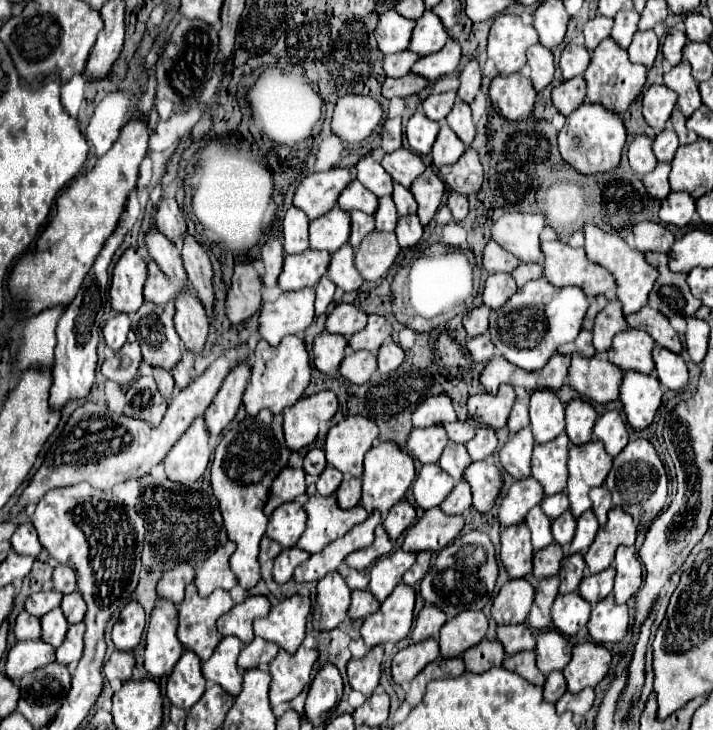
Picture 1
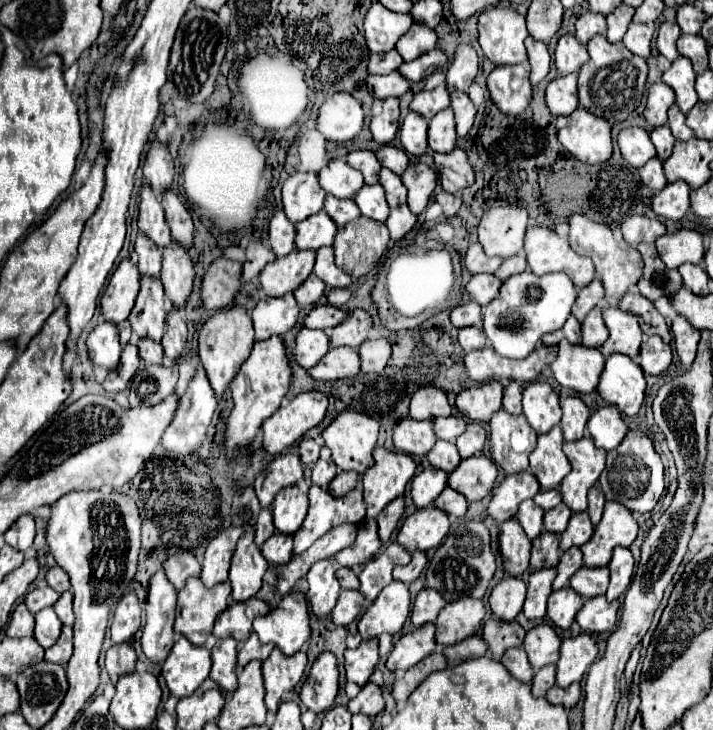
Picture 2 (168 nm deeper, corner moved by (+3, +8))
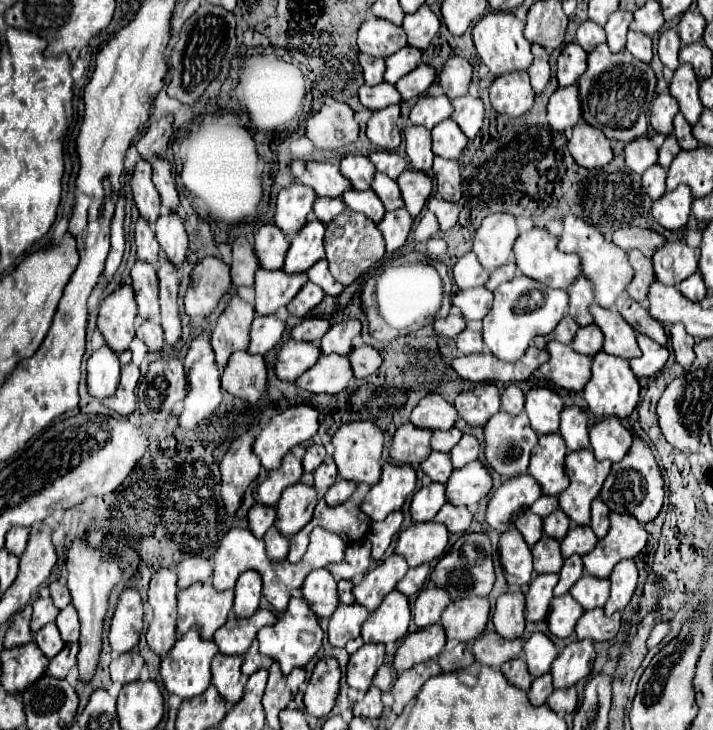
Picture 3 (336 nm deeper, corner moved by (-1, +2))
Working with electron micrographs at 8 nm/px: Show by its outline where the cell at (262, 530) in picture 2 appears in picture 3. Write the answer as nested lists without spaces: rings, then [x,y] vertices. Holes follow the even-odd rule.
[[[254,504],[248,510],[248,522],[250,522],[250,530],[254,532],[254,536],[262,538],[266,534],[266,530],[272,528],[274,522],[276,522],[276,510],[274,510],[274,506]]]

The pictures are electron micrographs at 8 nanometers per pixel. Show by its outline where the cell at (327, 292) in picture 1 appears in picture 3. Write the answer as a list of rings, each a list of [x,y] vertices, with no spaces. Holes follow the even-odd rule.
[[[306,282],[306,284],[302,286],[302,290],[300,290],[300,292],[292,298],[292,302],[288,304],[288,312],[290,312],[292,316],[302,318],[302,316],[306,316],[310,310],[314,310],[314,308],[322,302],[322,298],[324,298],[322,288],[318,288],[316,284]]]

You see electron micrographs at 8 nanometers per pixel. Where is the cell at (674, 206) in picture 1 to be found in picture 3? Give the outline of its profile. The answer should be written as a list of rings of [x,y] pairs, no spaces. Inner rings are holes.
[[[680,184],[676,190],[666,192],[652,206],[654,220],[666,230],[680,230],[692,212],[692,194],[686,184]]]

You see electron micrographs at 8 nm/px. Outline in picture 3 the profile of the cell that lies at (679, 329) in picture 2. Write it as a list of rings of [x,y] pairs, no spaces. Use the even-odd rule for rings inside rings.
[[[672,324],[670,328],[670,342],[672,342],[672,350],[676,356],[676,362],[680,366],[690,366],[694,362],[694,338],[682,328],[682,324]]]

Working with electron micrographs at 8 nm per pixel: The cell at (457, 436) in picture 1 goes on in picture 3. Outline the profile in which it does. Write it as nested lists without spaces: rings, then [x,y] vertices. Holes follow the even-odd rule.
[[[450,428],[450,430],[436,430],[432,434],[430,440],[430,448],[438,450],[438,452],[450,452],[450,448],[454,448],[454,444],[458,444],[458,440],[462,438],[462,432],[458,428]]]

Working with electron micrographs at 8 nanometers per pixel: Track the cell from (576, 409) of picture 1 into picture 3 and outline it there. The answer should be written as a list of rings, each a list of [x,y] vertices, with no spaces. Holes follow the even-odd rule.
[[[570,406],[570,408],[562,410],[560,436],[564,438],[568,450],[590,448],[590,442],[588,442],[588,418],[586,418],[582,408]]]

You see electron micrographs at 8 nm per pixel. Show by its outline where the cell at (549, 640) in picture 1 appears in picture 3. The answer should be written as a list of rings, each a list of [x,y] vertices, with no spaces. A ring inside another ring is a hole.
[[[532,634],[530,640],[524,644],[524,658],[526,658],[526,666],[530,676],[538,678],[542,674],[546,674],[556,658],[556,646],[552,644],[552,640],[546,634]]]

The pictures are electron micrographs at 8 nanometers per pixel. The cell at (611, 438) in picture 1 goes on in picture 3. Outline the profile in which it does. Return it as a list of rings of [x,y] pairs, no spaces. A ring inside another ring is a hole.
[[[610,416],[590,428],[590,444],[596,460],[620,462],[632,444],[632,434],[618,418]]]

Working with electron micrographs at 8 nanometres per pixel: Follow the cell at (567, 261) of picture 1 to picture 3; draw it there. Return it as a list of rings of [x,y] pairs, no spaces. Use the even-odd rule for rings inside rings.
[[[532,228],[530,232],[522,232],[516,238],[512,250],[514,250],[514,256],[516,256],[516,266],[524,276],[528,276],[532,280],[538,280],[538,282],[542,282],[542,284],[546,284],[550,288],[566,290],[574,282],[574,278],[580,276],[582,266],[580,266],[578,256],[560,252],[556,248],[556,244],[558,244],[558,238],[554,234],[550,234],[550,232],[542,230],[542,228]]]

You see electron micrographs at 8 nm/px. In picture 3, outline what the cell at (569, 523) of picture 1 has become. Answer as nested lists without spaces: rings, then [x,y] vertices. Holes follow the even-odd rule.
[[[554,510],[550,516],[544,518],[544,534],[548,534],[550,538],[562,540],[568,528],[570,528],[570,520],[562,510]]]

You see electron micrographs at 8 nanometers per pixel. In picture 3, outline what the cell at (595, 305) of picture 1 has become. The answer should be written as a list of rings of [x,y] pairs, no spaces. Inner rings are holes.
[[[578,276],[566,292],[568,292],[568,296],[570,296],[568,316],[572,316],[580,326],[592,324],[594,318],[592,318],[590,312],[588,312],[588,306],[590,306],[592,300],[594,300],[590,280],[586,280],[584,276]]]

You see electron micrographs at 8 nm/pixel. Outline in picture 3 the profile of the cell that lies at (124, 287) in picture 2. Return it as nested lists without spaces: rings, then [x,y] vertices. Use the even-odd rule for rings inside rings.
[[[122,286],[102,300],[98,308],[96,326],[112,352],[120,354],[128,350],[134,338],[134,318],[136,318],[136,304],[130,286]]]

